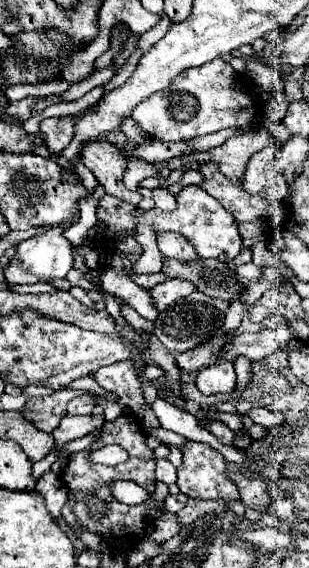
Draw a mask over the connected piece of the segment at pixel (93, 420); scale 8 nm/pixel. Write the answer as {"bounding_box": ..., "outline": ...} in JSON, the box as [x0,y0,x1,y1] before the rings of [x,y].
{"bounding_box":[52,415,104,445],"outline":[[[66,415],[52,435],[54,435],[56,443],[62,445],[62,443],[74,441],[78,437],[84,437],[84,435],[92,433],[94,429],[102,429],[102,425],[104,425],[102,417],[94,417],[94,415],[84,415],[84,417],[76,415],[76,417],[72,417],[72,415]]]}

